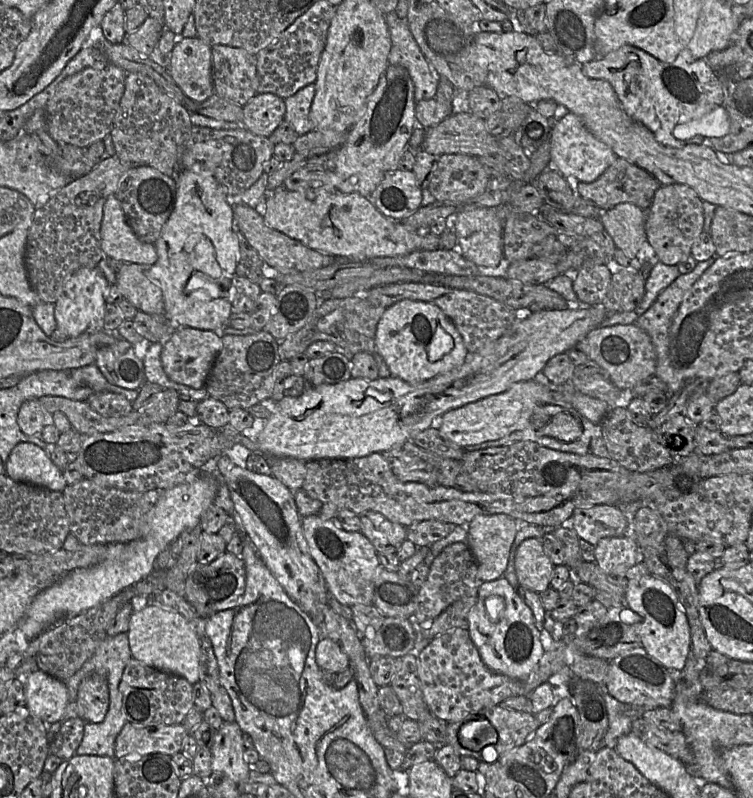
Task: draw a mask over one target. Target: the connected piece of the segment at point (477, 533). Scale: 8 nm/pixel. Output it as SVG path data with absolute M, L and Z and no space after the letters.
M505 514L479 515L470 522L467 543L478 563L480 584L503 577L520 526Z

